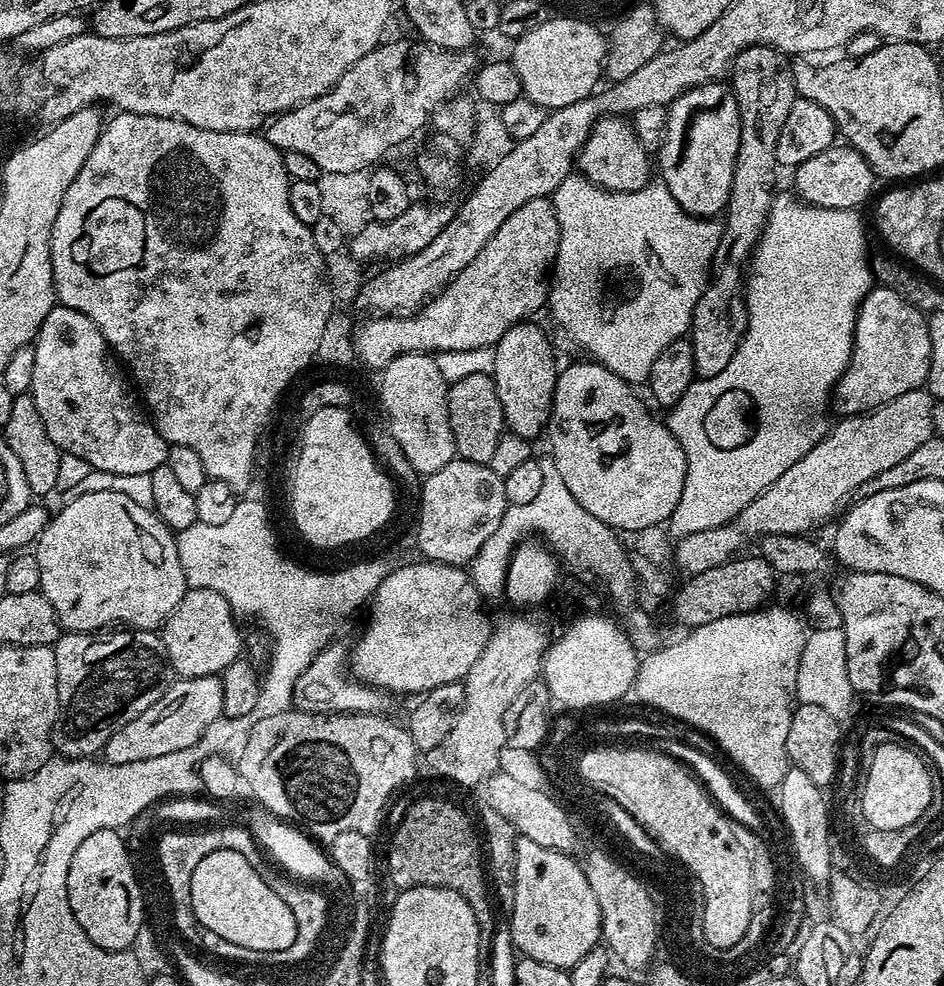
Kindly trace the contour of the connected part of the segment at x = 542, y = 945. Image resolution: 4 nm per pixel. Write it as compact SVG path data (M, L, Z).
M523 838L516 841L516 879L512 915L512 940L521 957L546 962L555 968L571 970L592 948L601 943L601 916L598 900L587 882L586 874L579 863L572 861L567 852L556 852L536 842Z

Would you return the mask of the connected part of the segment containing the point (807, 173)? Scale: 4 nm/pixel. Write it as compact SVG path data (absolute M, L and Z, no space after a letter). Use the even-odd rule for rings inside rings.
M844 142L833 144L832 147L822 150L822 154L814 154L814 158L806 158L806 162L794 169L793 176L796 176L792 180L793 186L797 188L795 191L817 208L859 209L859 204L867 202L872 187L878 183L878 177L864 155Z

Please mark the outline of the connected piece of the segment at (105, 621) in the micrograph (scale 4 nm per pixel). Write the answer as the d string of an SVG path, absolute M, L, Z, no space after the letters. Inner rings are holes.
M98 490L94 494L82 494L82 498L74 498L74 502L63 505L59 510L61 512L57 516L55 513L49 519L48 525L44 528L44 533L34 545L34 551L38 558L38 567L42 570L40 591L44 593L44 597L50 602L50 606L54 606L56 616L60 619L61 629L69 632L98 632L107 629L109 626L159 629L174 610L174 606L178 606L178 602L182 602L186 591L182 562L178 562L178 546L172 529L161 522L160 517L156 515L152 508L138 506L138 502L126 498L126 494L118 494L110 490Z

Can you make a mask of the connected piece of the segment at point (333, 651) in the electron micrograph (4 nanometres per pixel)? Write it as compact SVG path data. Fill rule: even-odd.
M333 642L324 647L302 670L302 678L294 686L293 705L309 712L326 712L335 714L338 712L370 712L384 714L389 710L389 693L373 688L352 675L350 671L350 652L347 647L343 648L340 642Z

